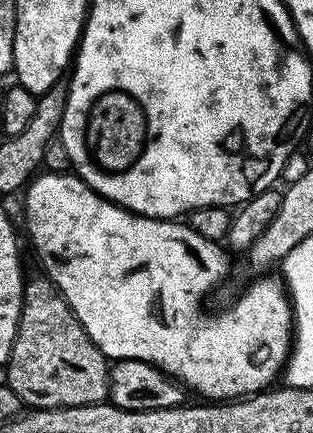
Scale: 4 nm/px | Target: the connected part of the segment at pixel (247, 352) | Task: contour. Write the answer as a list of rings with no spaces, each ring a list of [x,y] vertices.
[[[46,171],[44,175],[38,175],[24,189],[25,224],[29,227],[30,238],[33,239],[33,248],[37,251],[42,266],[45,267],[44,275],[52,280],[53,285],[61,291],[61,295],[69,303],[69,309],[77,316],[77,321],[85,327],[86,334],[95,342],[95,346],[104,356],[112,358],[114,361],[142,360],[153,364],[157,368],[162,368],[165,373],[184,385],[186,389],[192,390],[194,388],[201,395],[198,397],[208,398],[213,402],[248,398],[268,389],[274,383],[272,380],[276,376],[278,379],[282,375],[291,351],[291,337],[295,332],[295,321],[291,301],[280,279],[257,280],[230,308],[225,308],[222,312],[204,312],[201,309],[201,303],[204,302],[205,295],[224,278],[225,271],[229,268],[228,262],[225,261],[226,249],[218,241],[203,238],[194,228],[189,227],[188,223],[178,222],[176,219],[155,220],[151,216],[139,216],[127,208],[120,208],[119,205],[112,204],[111,201],[100,196],[98,192],[87,187],[84,180],[76,174]]]

